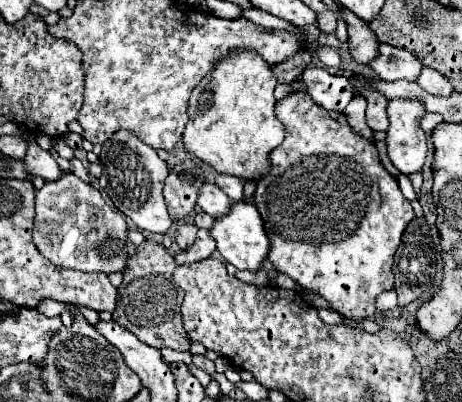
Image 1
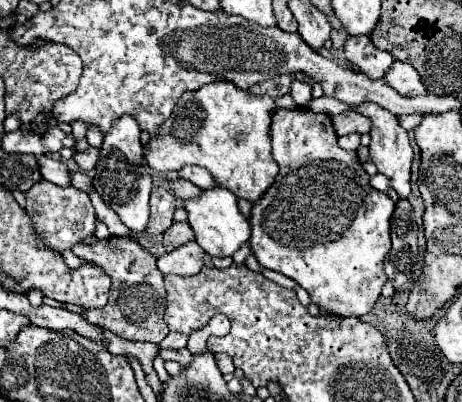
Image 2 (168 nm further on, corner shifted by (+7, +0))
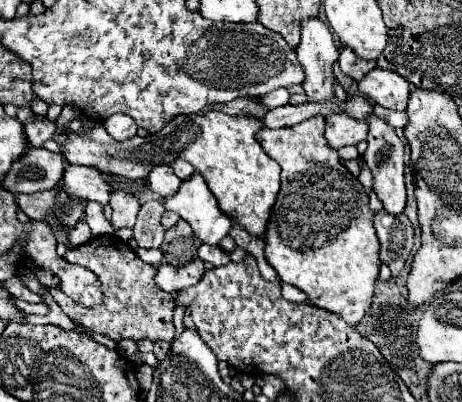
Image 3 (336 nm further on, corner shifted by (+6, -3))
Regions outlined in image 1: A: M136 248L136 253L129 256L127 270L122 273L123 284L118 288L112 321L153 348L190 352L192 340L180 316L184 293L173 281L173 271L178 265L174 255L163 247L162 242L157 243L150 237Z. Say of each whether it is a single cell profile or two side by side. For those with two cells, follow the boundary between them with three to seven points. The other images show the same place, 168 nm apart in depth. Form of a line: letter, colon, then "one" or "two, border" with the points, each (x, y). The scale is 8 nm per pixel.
A: one

